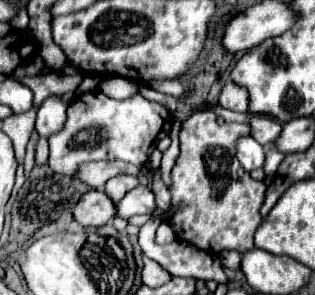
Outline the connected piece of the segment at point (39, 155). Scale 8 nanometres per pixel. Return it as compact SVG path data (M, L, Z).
M38 139L36 143L36 165L48 163L48 139Z

